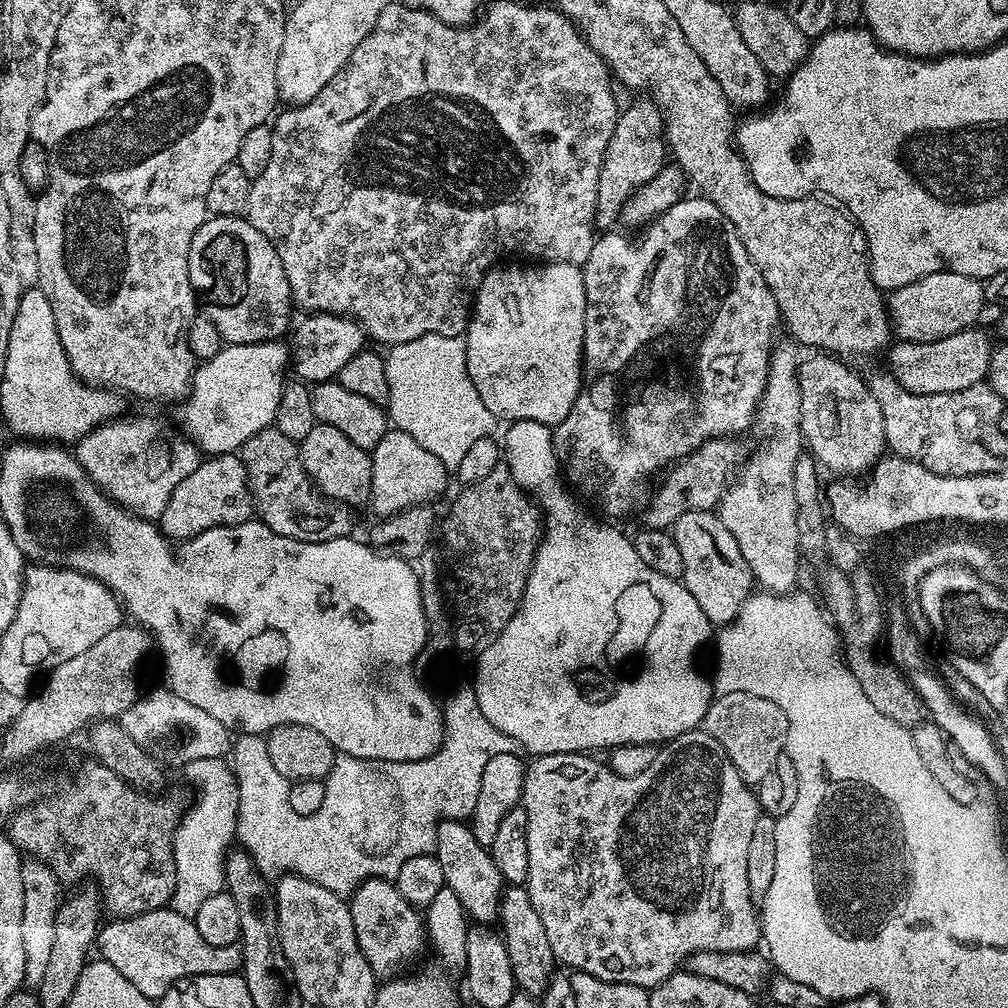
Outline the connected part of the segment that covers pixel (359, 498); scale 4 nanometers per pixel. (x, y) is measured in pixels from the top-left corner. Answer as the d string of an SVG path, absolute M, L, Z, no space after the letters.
M317 423L314 430L310 430L310 434L306 434L306 438L299 441L299 445L302 466L318 489L319 495L349 506L369 503L372 473L372 457L369 449L354 446L354 442L350 442L346 434L334 430L334 426Z

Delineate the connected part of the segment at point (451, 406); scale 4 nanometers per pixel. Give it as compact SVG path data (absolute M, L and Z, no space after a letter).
M426 334L410 342L393 344L387 349L384 365L386 382L390 386L386 411L391 423L399 431L410 434L418 446L426 446L426 450L430 450L430 454L434 454L442 466L455 470L470 446L478 442L478 438L486 438L495 433L498 421L490 414L490 410L486 410L482 398L478 398L478 390L474 390L474 382L470 382L470 374L466 370L466 346L461 337Z

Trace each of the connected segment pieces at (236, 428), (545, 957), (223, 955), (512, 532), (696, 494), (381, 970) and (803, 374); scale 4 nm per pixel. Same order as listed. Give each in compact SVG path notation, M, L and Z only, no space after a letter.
M267 340L257 344L230 344L220 349L214 358L203 361L192 374L192 387L186 399L179 405L179 427L189 440L195 442L201 453L222 456L239 450L258 430L269 427L275 421L278 402L286 383L284 371L290 368L290 348L280 340Z
M505 887L500 897L498 924L499 927L504 927L502 939L506 946L506 954L510 954L510 970L516 979L517 989L523 995L533 998L543 996L546 986L557 971L558 961L554 950L550 950L550 942L546 938L546 926L542 926L542 918L538 918L534 902L530 902L527 887Z
M171 906L155 908L137 916L109 919L97 932L95 947L99 959L110 962L122 978L131 982L141 994L146 994L146 998L157 1002L164 997L166 990L170 990L170 986L180 980L227 972L236 974L241 971L244 962L239 943L210 946L210 942L198 934L195 919L178 914Z
M501 466L490 470L482 482L474 482L463 489L464 493L448 508L444 529L439 529L438 540L444 547L444 560L456 587L456 600L468 611L471 619L484 625L489 633L501 632L514 618L526 590L528 575L536 557L536 546L542 535L542 513L534 503L533 497L522 491L514 482L510 470Z
M739 439L707 440L691 456L685 456L683 460L671 465L663 473L664 485L657 492L653 491L647 501L647 527L668 530L684 512L706 512L715 509L745 455L743 446L736 440Z
M367 880L356 887L355 892L351 893L348 905L350 914L354 918L354 934L358 938L358 946L370 962L370 970L378 978L395 978L412 964L420 956L420 951L426 948L426 920L423 915L412 905L398 894L395 883L392 880Z
M812 354L801 359L798 382L800 383L800 434L805 445L808 444L811 455L817 465L828 467L832 474L852 474L848 472L864 472L876 467L885 455L886 430L882 426L882 406L878 406L878 398L870 394L863 375L851 372L845 361L831 354Z

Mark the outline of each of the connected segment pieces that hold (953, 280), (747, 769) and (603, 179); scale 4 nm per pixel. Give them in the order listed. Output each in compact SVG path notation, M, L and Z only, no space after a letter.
M953 272L926 274L926 278L918 278L918 282L910 282L901 288L893 288L886 303L888 318L892 322L895 335L900 340L913 340L914 342L934 342L950 334L958 334L958 330L973 327L979 321L976 319L979 318L980 311L986 308L983 283L966 274L954 274Z
M731 692L725 696L716 696L706 710L702 728L724 747L730 762L734 762L738 774L742 774L750 786L759 786L762 778L770 774L788 742L786 714L782 714L782 710L772 700L755 696L753 692Z
M648 100L638 101L633 108L625 112L623 109L616 117L614 134L610 138L610 146L606 146L606 158L602 162L602 174L598 174L597 229L611 229L615 225L612 223L621 219L625 202L665 167L664 117L660 115L660 105Z

